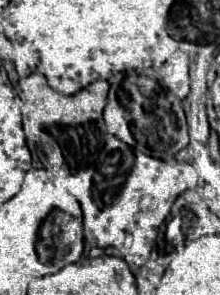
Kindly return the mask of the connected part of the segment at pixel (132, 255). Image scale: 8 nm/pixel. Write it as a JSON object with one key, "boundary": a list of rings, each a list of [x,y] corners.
{"boundary":[[[108,134],[112,142],[112,158],[98,164],[98,168],[84,168],[70,174],[62,184],[78,198],[84,210],[84,236],[96,246],[116,246],[124,258],[134,266],[144,266],[150,258],[152,242],[158,234],[158,226],[168,216],[178,196],[190,188],[196,188],[198,176],[188,162],[162,162],[128,148],[122,140]]]}

